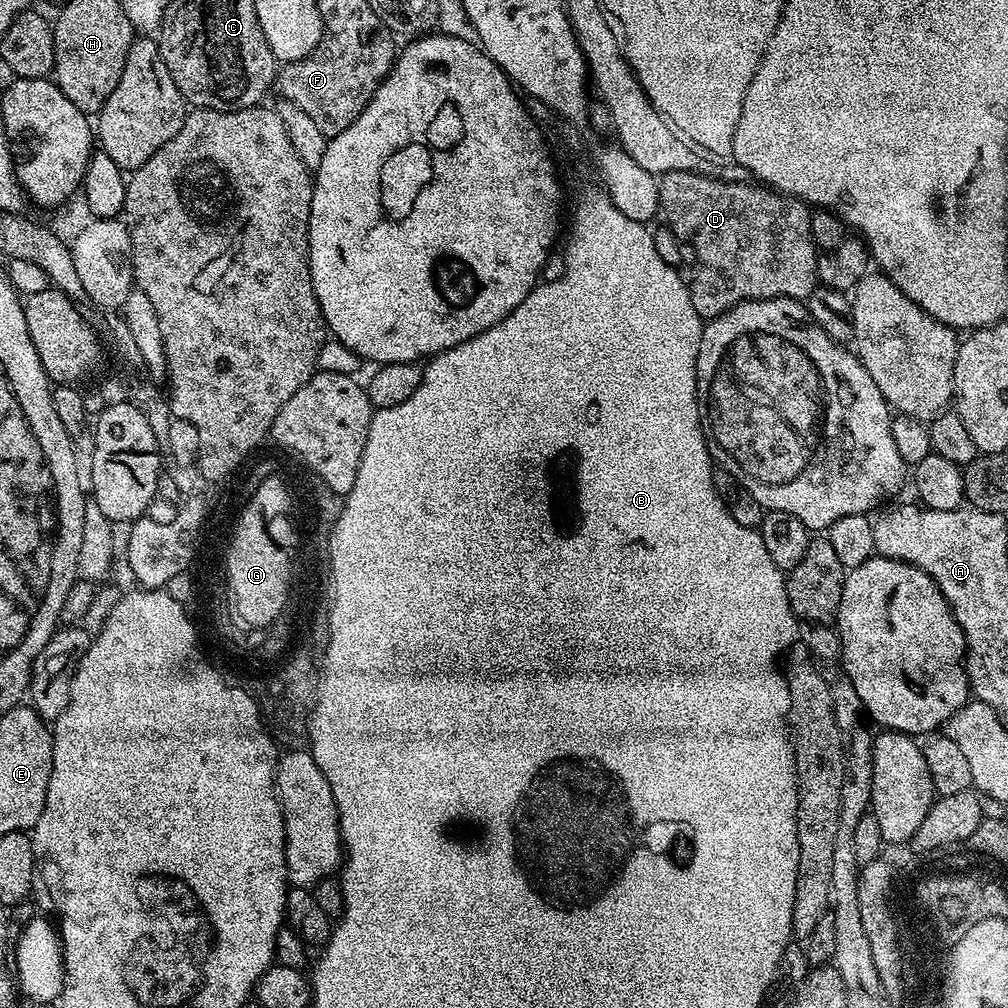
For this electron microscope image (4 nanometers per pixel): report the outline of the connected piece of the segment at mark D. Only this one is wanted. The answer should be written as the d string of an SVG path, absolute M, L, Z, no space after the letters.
M689 170L687 172L665 172L663 176L659 177L658 180L660 186L660 206L661 209L666 210L668 208L668 220L666 220L667 227L671 228L672 233L675 236L680 237L681 241L687 242L688 240L692 243L692 248L696 251L696 260L700 265L696 268L696 277L690 280L690 291L692 293L692 301L694 302L694 310L700 317L705 321L714 319L716 316L720 316L723 312L728 312L734 305L741 304L743 300L769 300L770 298L778 298L779 296L789 296L791 300L798 300L801 302L807 301L808 297L812 294L812 289L817 287L818 277L816 275L816 266L818 263L818 249L816 244L812 241L812 231L810 230L810 222L812 221L812 212L810 211L809 205L805 204L803 200L796 199L795 196L785 196L782 192L777 192L760 182L752 182L756 184L735 184L732 180L715 180L712 176L703 176L700 172L695 170Z

